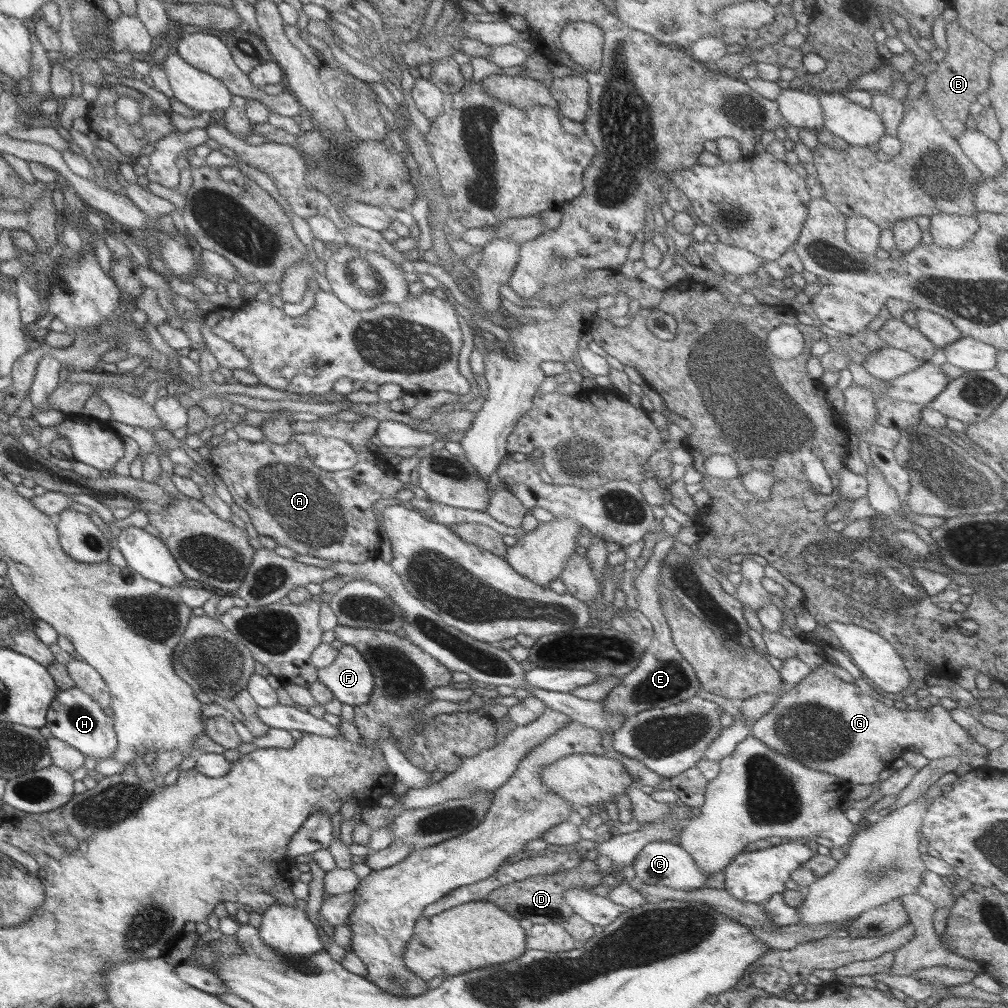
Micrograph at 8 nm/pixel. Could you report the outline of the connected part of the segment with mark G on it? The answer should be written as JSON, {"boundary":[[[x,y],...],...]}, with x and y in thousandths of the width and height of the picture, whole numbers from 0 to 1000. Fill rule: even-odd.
{"boundary":[[[812,663],[805,665],[794,678],[782,682],[764,706],[746,719],[745,729],[754,733],[764,744],[791,754],[808,765],[825,769],[837,776],[865,779],[872,775],[872,769],[877,763],[895,751],[901,740],[908,740],[911,748],[923,754],[949,750],[954,752],[954,756],[962,758],[962,752],[972,750],[980,755],[981,744],[970,738],[954,719],[948,718],[942,706],[933,699],[925,699],[921,703],[883,702],[883,699],[879,700],[863,689],[857,689],[848,679],[836,677],[824,667]]]}

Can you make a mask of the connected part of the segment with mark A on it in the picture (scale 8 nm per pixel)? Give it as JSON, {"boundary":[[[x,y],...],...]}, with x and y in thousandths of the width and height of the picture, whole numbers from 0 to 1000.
{"boundary":[[[360,413],[358,418],[348,420],[338,416],[315,416],[313,418],[291,418],[292,427],[298,431],[314,433],[320,431],[342,438],[355,450],[356,456],[351,462],[340,467],[320,467],[314,456],[306,452],[305,446],[298,440],[286,439],[282,442],[268,439],[262,435],[252,439],[244,437],[225,438],[209,443],[209,452],[205,458],[209,468],[216,470],[224,480],[232,498],[247,510],[252,524],[258,532],[266,532],[276,541],[284,542],[294,550],[313,552],[325,558],[348,558],[353,560],[373,553],[378,537],[369,502],[379,494],[392,494],[396,486],[403,483],[392,472],[392,463],[363,442],[365,436],[372,432],[377,419]]]}

